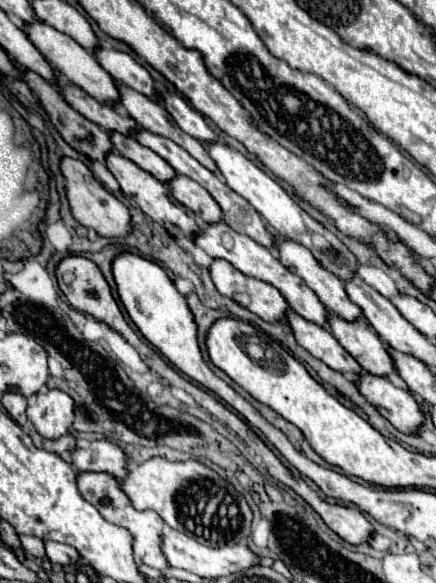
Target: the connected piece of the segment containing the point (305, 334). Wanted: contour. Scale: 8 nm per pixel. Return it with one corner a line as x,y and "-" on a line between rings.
293,311
287,313
287,319
295,333
297,343
303,349
307,349
313,357
321,359
325,365
329,365
331,369
335,369
339,373
351,373
355,377
359,377
363,373
363,367
347,351
343,351
341,343
327,329
299,317

